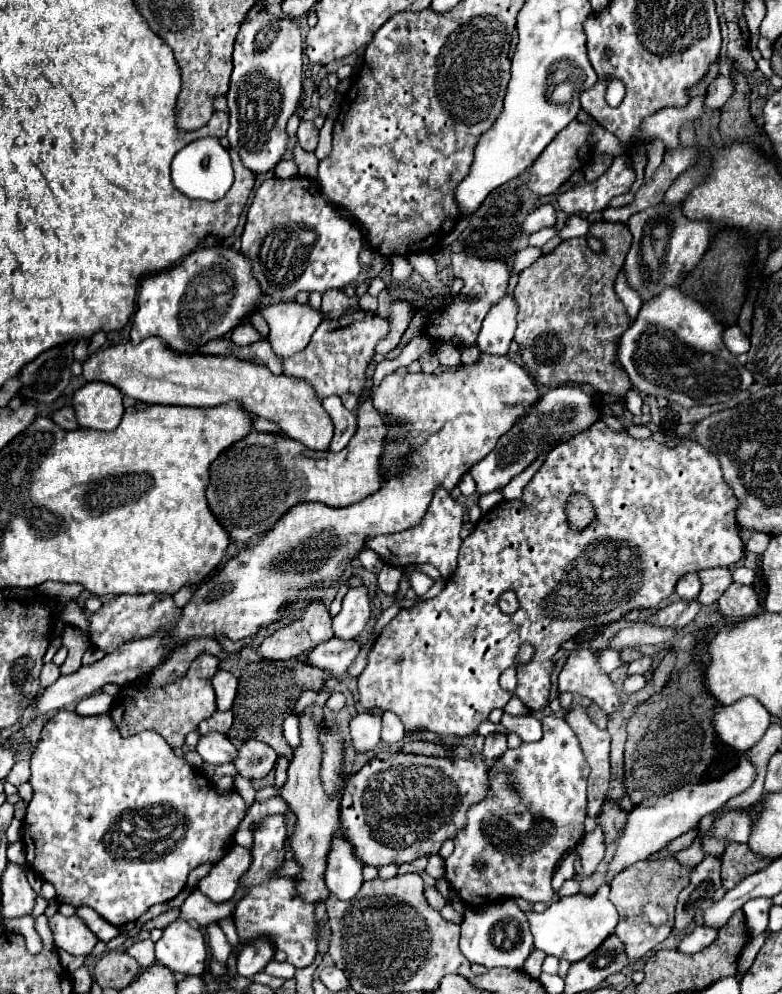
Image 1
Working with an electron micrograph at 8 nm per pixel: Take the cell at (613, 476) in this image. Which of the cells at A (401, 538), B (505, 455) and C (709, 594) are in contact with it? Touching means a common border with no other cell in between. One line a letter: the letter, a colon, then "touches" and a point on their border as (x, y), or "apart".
A: touches (457, 560)
B: touches (589, 427)
C: touches (713, 567)

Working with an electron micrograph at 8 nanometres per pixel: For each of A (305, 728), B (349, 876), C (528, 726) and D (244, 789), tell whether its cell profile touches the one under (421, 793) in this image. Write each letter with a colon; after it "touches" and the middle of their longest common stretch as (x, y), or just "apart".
A: touches (339, 809)
B: touches (351, 848)
C: apart
D: apart

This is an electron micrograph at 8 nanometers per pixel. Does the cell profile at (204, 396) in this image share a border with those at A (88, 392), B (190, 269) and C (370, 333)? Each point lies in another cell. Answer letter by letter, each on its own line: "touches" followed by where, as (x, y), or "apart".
A: touches (107, 383)
B: touches (164, 343)
C: touches (306, 383)

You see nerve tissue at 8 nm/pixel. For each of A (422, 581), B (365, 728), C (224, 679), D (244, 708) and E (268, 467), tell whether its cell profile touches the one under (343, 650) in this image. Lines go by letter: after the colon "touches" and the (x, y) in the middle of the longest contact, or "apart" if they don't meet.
A: apart
B: apart
C: apart
D: touches (318, 667)
E: apart

